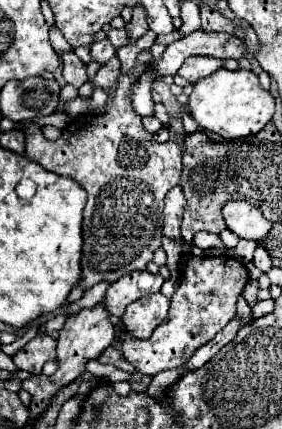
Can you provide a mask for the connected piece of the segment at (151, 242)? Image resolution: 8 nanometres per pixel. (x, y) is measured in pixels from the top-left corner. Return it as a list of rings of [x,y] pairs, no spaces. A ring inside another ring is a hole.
[[[111,58],[103,68],[99,68],[91,82],[93,88],[101,88],[107,96],[113,96],[113,102],[109,104],[105,114],[83,115],[72,119],[63,129],[61,138],[57,138],[55,142],[45,140],[41,128],[35,124],[25,130],[25,156],[53,174],[75,180],[87,192],[87,204],[83,210],[83,278],[79,280],[79,288],[83,290],[89,290],[99,282],[117,282],[121,276],[133,270],[147,268],[153,252],[161,248],[163,198],[173,186],[179,184],[181,178],[181,146],[171,140],[165,144],[155,142],[153,134],[143,128],[143,118],[135,114],[131,106],[131,86],[139,80],[139,76],[141,74],[121,74],[119,58]]]

